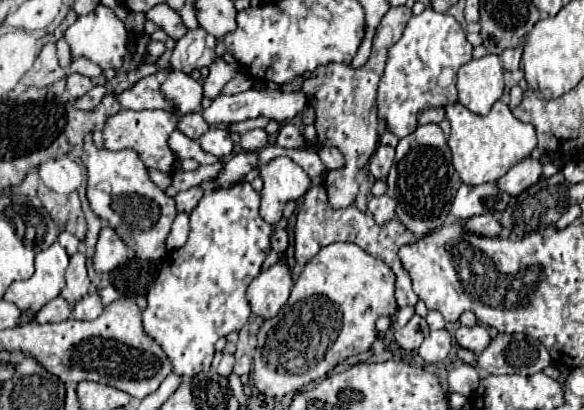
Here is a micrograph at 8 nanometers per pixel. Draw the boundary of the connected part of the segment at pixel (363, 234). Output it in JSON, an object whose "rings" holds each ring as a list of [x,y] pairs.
{"rings":[[[313,185],[305,199],[303,199],[303,205],[297,213],[297,225],[295,225],[295,261],[303,267],[309,259],[313,259],[321,247],[329,245],[329,243],[335,243],[335,241],[349,241],[349,243],[355,243],[359,245],[361,249],[365,249],[369,255],[385,261],[396,276],[395,284],[395,299],[397,299],[397,305],[399,307],[405,307],[405,305],[411,305],[415,307],[419,298],[415,294],[412,288],[412,281],[405,269],[401,264],[398,257],[399,247],[409,243],[409,241],[415,241],[415,235],[409,233],[401,221],[397,219],[391,219],[383,225],[375,223],[373,217],[369,217],[367,213],[361,213],[357,207],[343,207],[343,209],[333,209],[327,201],[327,193],[325,193],[325,187],[323,185]]]}

